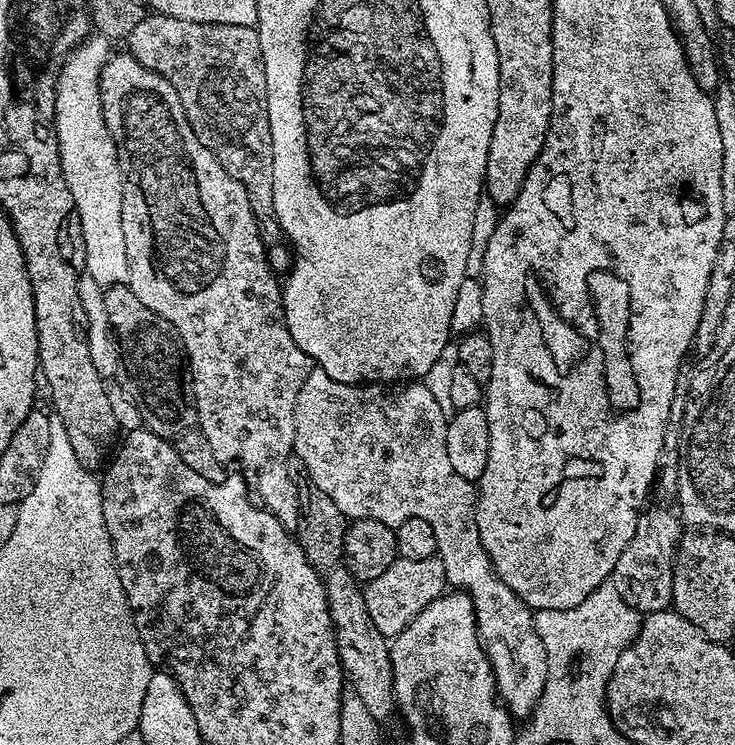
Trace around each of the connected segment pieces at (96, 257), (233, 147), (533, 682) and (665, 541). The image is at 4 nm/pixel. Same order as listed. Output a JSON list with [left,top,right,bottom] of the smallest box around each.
[[56,35,128,286],[126,14,282,245],[294,367,548,718],[610,447,682,614]]

